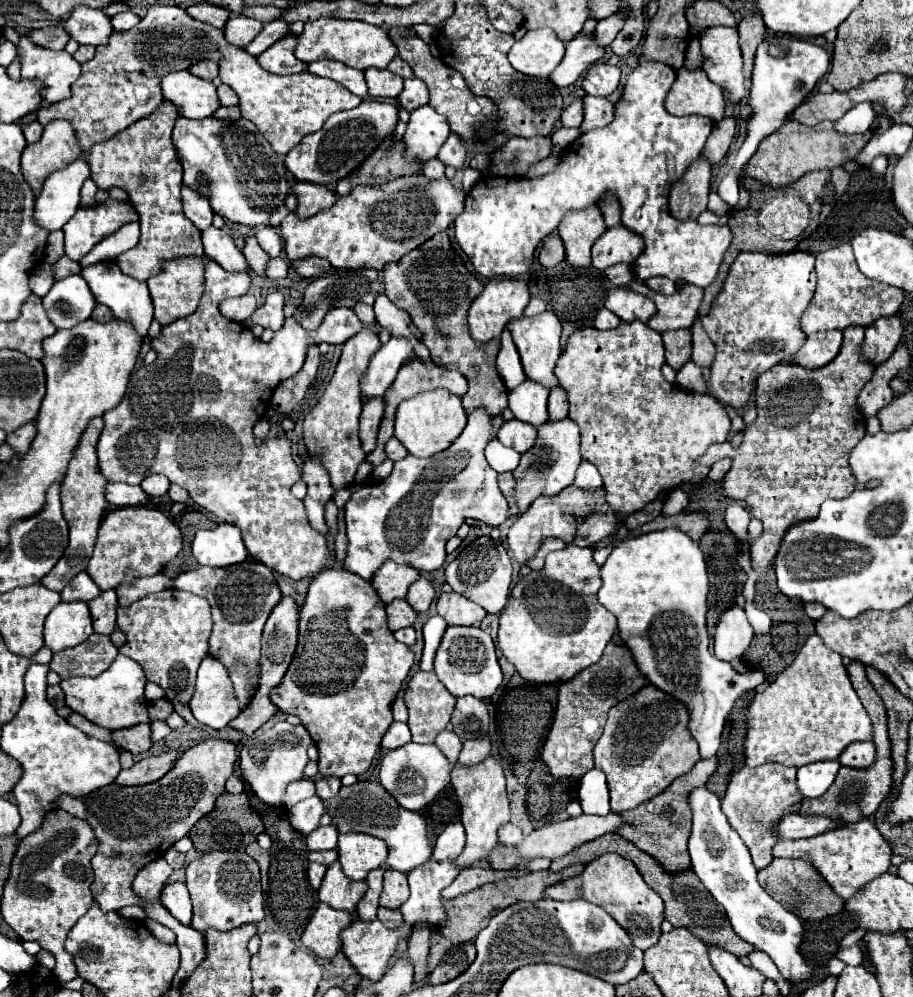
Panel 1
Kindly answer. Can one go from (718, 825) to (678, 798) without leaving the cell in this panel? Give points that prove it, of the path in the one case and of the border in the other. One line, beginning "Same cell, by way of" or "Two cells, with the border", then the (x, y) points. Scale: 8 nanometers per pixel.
Two cells, with the border (691, 869), (691, 858), (687, 845), (691, 834), (692, 811), (688, 804), (688, 796), (694, 788), (706, 785)

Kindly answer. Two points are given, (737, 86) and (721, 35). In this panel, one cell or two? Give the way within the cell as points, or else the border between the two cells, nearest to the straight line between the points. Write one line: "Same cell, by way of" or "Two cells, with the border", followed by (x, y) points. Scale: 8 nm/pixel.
Same cell, by way of (726, 61)

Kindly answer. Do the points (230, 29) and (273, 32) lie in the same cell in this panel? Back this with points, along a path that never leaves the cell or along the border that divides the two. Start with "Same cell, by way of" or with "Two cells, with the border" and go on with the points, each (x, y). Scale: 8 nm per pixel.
Two cells, with the border (246, 49), (246, 46), (250, 45), (250, 42), (252, 42), (252, 40), (254, 40), (254, 38), (258, 36), (258, 34), (264, 29), (265, 25)

